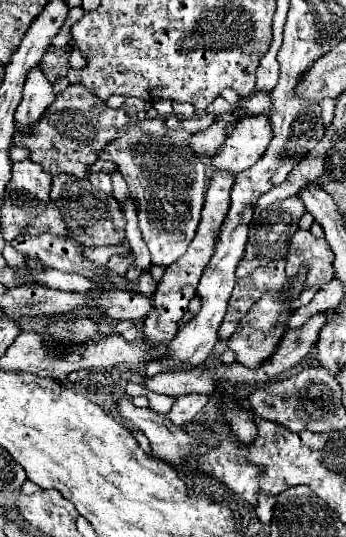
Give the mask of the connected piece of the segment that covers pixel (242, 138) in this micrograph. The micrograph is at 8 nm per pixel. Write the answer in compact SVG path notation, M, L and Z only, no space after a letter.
M268 114L242 118L222 150L212 156L212 170L240 174L246 168L252 168L266 152L270 138L272 130Z

